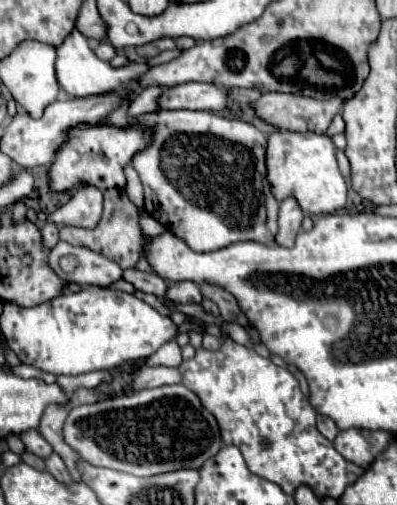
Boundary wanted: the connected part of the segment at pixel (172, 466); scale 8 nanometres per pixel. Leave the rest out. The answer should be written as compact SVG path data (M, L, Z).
M183 384L159 386L127 396L113 396L95 404L75 406L65 420L63 436L85 462L135 476L197 470L221 448L215 418Z

